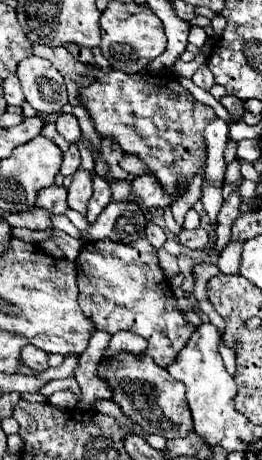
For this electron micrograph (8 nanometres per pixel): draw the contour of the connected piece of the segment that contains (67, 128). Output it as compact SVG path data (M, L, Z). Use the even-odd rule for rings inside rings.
M60 114L56 118L56 128L68 142L80 140L80 126L78 126L78 120L74 114Z

